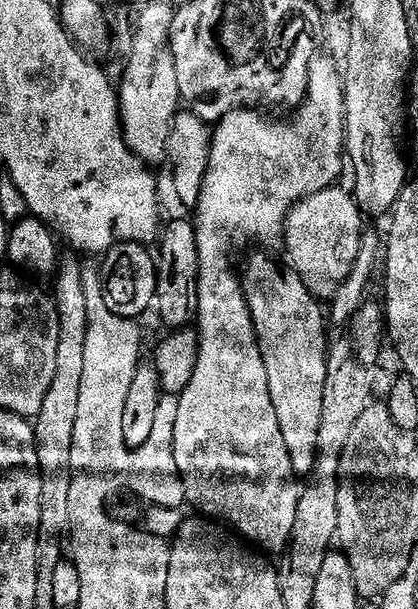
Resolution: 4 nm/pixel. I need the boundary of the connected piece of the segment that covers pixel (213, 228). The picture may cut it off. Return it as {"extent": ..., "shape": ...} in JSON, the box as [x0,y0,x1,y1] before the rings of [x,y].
{"extent":[175,57,347,553],"shape":[[[315,57],[310,66],[310,76],[308,77],[308,89],[306,90],[306,100],[302,102],[293,112],[294,115],[291,117],[287,123],[277,123],[274,119],[269,119],[269,114],[263,113],[258,109],[243,109],[240,111],[233,111],[228,113],[221,121],[216,124],[213,128],[212,134],[210,136],[210,160],[208,161],[208,173],[204,177],[202,182],[202,192],[198,198],[196,204],[196,212],[198,211],[198,219],[196,218],[196,245],[198,246],[198,252],[200,253],[200,273],[198,274],[198,313],[196,316],[196,330],[198,333],[198,360],[196,361],[196,373],[192,373],[192,381],[188,381],[188,389],[184,389],[181,395],[178,396],[179,399],[179,409],[177,410],[177,418],[175,425],[175,459],[176,459],[176,469],[178,470],[178,476],[182,479],[182,485],[184,493],[186,494],[185,502],[187,504],[194,506],[199,516],[205,517],[211,521],[217,521],[219,524],[225,525],[227,528],[233,529],[247,544],[253,545],[255,548],[261,549],[263,552],[266,551],[278,551],[277,553],[285,552],[287,545],[290,543],[290,538],[292,537],[292,529],[296,525],[296,509],[298,508],[298,496],[300,494],[300,483],[296,478],[294,470],[292,469],[292,457],[288,457],[288,445],[284,445],[284,433],[280,433],[280,421],[276,421],[276,409],[272,409],[272,393],[268,393],[268,373],[264,373],[264,357],[260,357],[260,349],[258,348],[258,338],[254,332],[254,326],[250,320],[250,314],[248,313],[248,305],[246,304],[246,298],[242,295],[242,285],[240,282],[239,272],[234,271],[234,263],[230,260],[230,254],[234,251],[234,239],[238,243],[263,243],[264,246],[270,247],[274,242],[281,240],[283,238],[284,232],[286,230],[286,215],[289,211],[296,206],[296,204],[302,202],[302,200],[312,197],[316,193],[320,193],[324,189],[335,186],[339,182],[338,179],[342,175],[342,163],[344,167],[344,160],[347,158],[346,154],[346,135],[345,135],[345,89],[343,87],[343,72],[330,59],[322,59],[323,57]]]}

